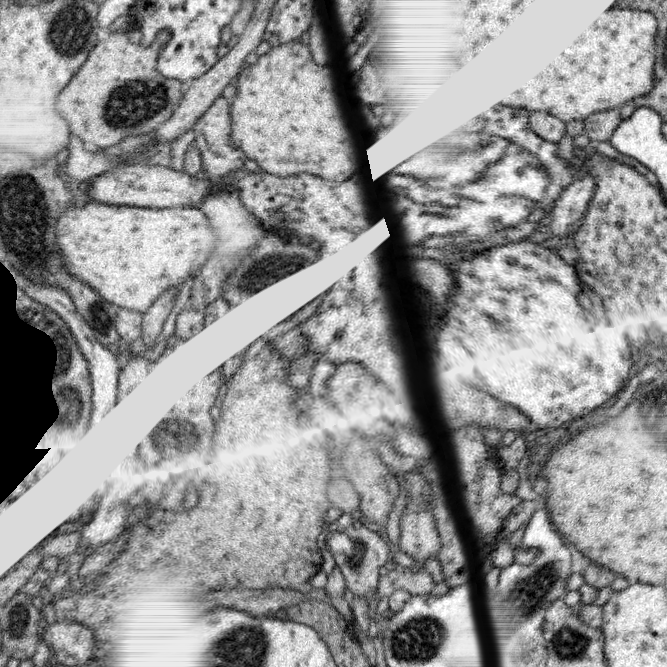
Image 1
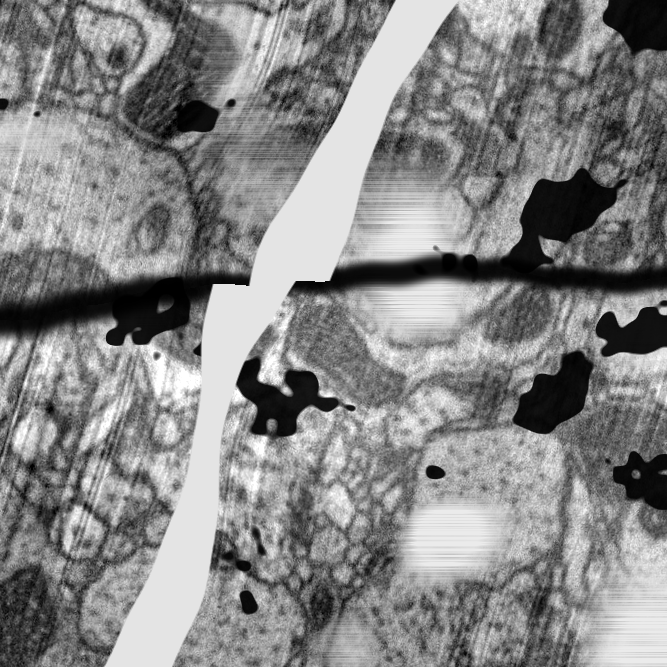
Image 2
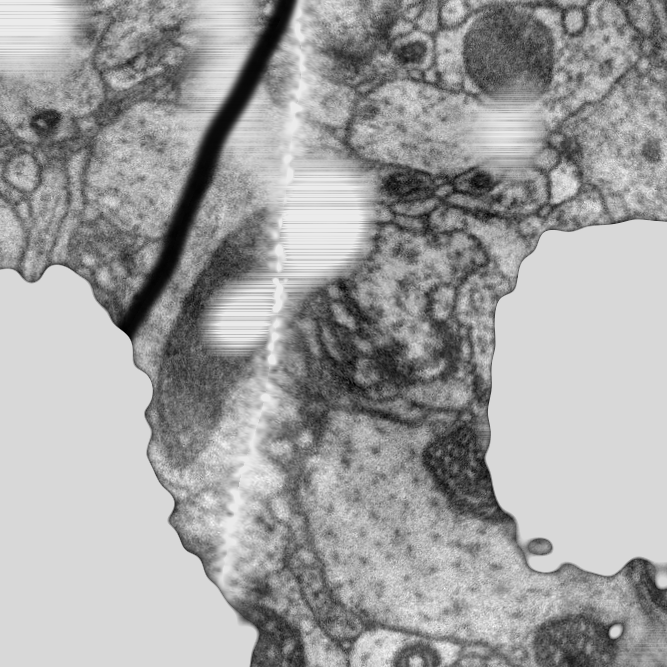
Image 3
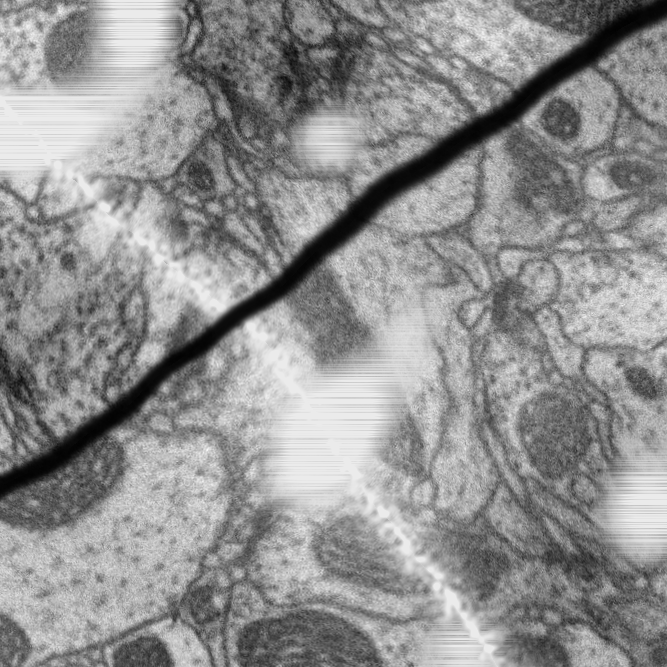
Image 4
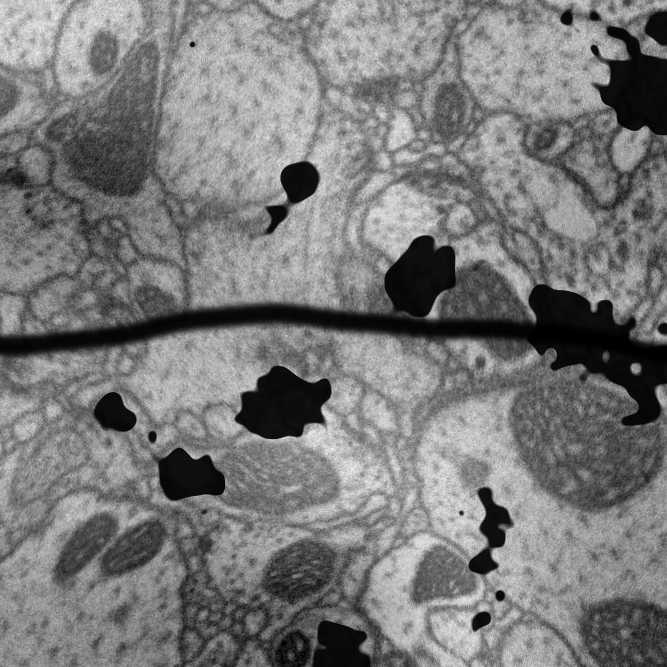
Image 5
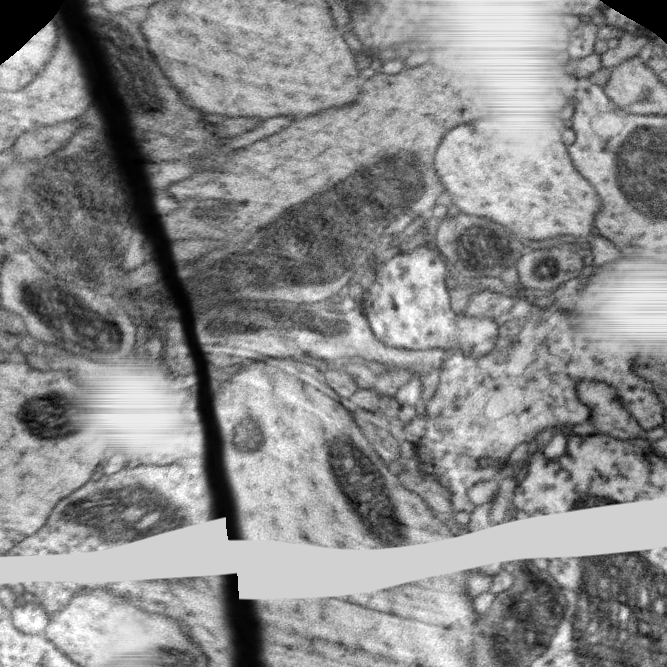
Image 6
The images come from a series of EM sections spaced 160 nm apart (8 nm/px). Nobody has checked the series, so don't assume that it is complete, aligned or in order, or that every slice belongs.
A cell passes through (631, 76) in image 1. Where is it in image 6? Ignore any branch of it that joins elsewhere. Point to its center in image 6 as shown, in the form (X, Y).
(512, 169)

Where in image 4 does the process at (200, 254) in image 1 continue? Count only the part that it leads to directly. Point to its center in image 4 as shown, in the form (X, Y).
(619, 300)

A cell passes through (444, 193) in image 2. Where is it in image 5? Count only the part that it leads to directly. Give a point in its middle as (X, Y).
(224, 422)

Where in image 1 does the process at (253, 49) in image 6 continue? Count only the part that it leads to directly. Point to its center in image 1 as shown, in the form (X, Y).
(297, 119)

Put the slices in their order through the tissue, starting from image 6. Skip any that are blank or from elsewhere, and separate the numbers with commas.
6, 3, 4, 5, 2, 1

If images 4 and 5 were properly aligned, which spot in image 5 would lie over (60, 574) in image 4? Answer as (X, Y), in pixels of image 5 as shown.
(543, 534)

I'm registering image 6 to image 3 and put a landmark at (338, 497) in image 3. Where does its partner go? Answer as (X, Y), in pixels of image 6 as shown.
(246, 452)

